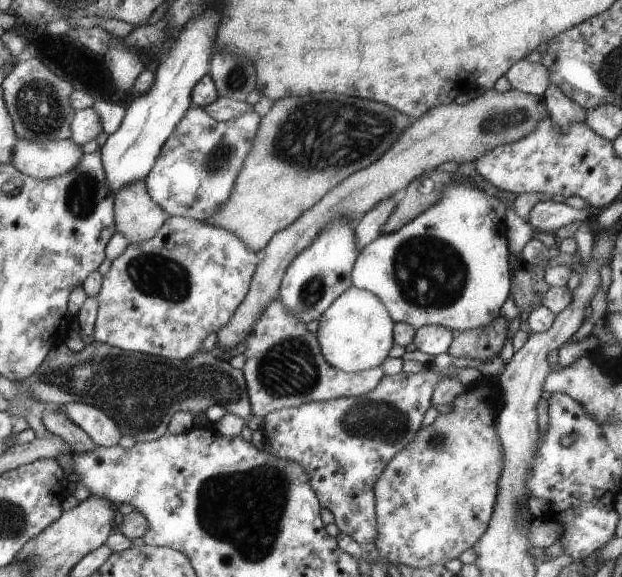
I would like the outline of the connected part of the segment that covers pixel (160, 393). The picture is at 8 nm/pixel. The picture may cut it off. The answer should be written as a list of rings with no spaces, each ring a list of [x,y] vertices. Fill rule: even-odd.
[[[93,340],[74,352],[65,344],[49,350],[43,361],[34,369],[34,373],[21,380],[22,386],[35,397],[37,403],[54,404],[81,403],[96,407],[117,426],[122,436],[131,435],[135,442],[150,442],[159,439],[166,432],[169,419],[177,411],[189,411],[191,414],[204,412],[209,406],[217,404],[227,414],[248,419],[251,406],[248,400],[243,372],[237,371],[229,362],[219,360],[209,352],[197,351],[189,359],[176,360],[159,356],[125,351],[108,343]]]

